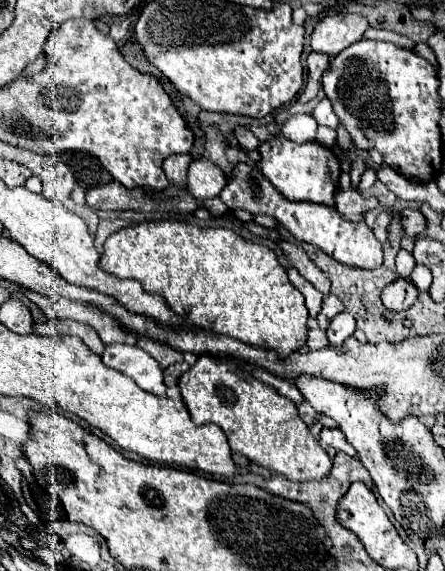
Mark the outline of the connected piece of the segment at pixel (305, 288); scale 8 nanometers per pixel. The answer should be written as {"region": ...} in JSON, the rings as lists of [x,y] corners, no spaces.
{"region":[[[290,269],[290,271],[288,271],[288,277],[290,277],[292,285],[306,297],[306,307],[308,307],[308,311],[310,311],[310,319],[316,319],[318,313],[320,313],[320,309],[322,309],[322,299],[324,299],[324,295],[322,295],[310,281],[306,281],[296,269]]]}

